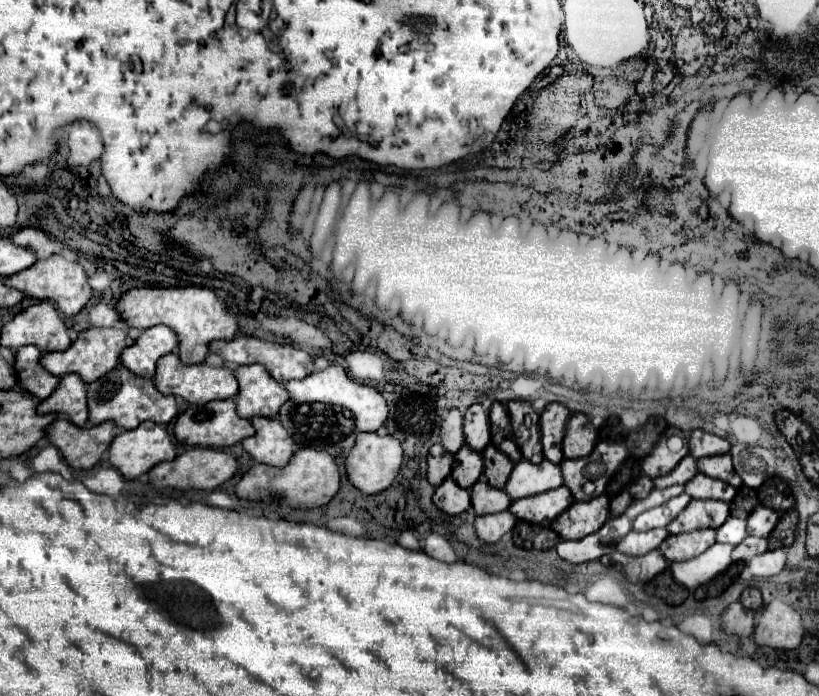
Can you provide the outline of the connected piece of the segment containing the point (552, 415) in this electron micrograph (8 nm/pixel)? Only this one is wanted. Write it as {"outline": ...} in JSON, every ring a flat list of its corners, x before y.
{"outline":[[558,402,548,404,540,414,540,434,542,434,544,456,554,464,560,464,564,460,562,440,564,440,568,418,570,418,570,410]]}

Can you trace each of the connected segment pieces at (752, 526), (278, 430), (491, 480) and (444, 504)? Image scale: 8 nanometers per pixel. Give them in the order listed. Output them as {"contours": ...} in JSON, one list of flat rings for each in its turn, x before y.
{"contours":[[[756,506,748,518,748,534,758,538,768,538,776,522,778,522,778,514,774,510,766,512,766,506]],[[252,418,256,434,242,442,244,450,258,462,284,466,296,452,290,432,278,418]],[[492,444,482,450,482,458,484,458,484,476,488,478,488,484,494,488,504,488,514,468,510,458]],[[450,476,438,486,434,494,434,504,446,514,462,514,470,508,470,490,458,486]]]}

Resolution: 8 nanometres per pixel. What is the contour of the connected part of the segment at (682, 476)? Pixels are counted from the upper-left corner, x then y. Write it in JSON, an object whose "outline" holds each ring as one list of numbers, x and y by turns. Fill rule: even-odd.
{"outline":[[688,454,670,474,666,474,666,476,662,476,662,478,654,478,654,486,656,486,656,488,668,488,668,486,674,486,674,484,686,484,686,482,690,482,696,474,698,474,696,460]]}

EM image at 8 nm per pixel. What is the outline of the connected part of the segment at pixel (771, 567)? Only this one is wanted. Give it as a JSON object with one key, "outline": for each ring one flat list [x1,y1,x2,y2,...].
{"outline":[[768,550,760,556,754,556,748,562,748,568,754,576,776,576,782,572,784,564,786,564,784,550]]}

